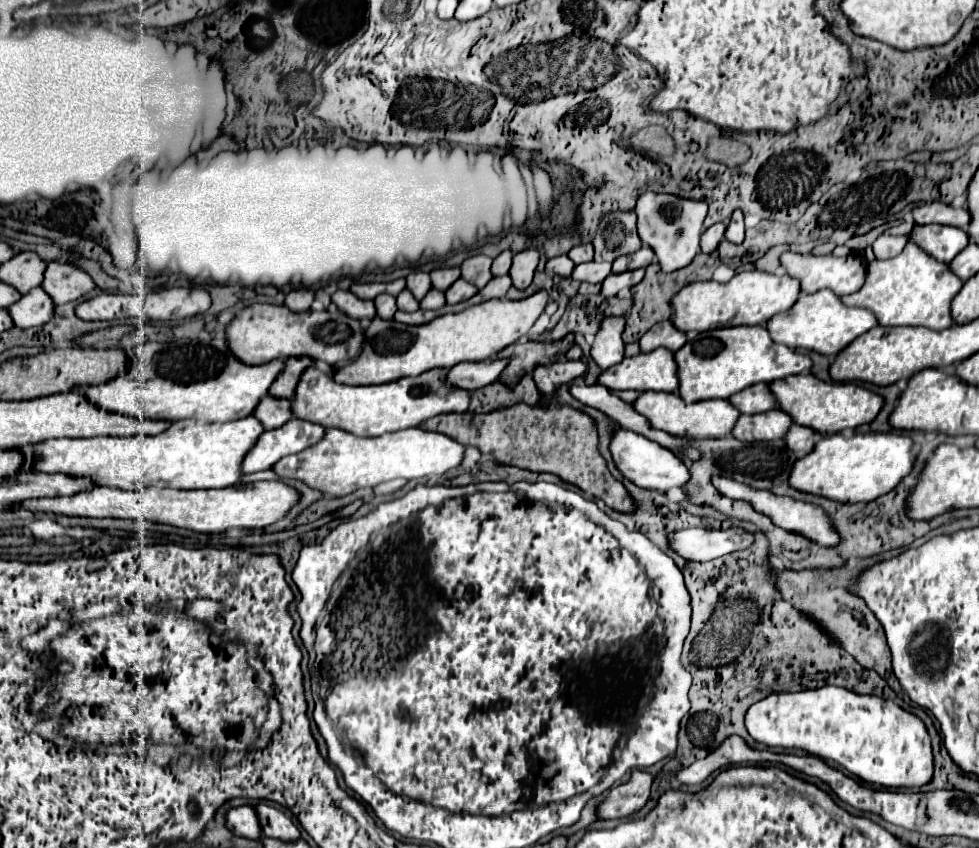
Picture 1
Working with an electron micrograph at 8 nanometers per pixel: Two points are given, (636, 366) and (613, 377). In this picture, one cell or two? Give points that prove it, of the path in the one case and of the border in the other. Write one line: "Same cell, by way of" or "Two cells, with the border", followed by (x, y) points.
Same cell, by way of (612, 383)

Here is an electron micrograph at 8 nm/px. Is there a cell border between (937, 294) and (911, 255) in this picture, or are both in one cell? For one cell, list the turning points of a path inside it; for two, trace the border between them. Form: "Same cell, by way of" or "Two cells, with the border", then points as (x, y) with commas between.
Same cell, by way of (934, 293), (924, 274)

